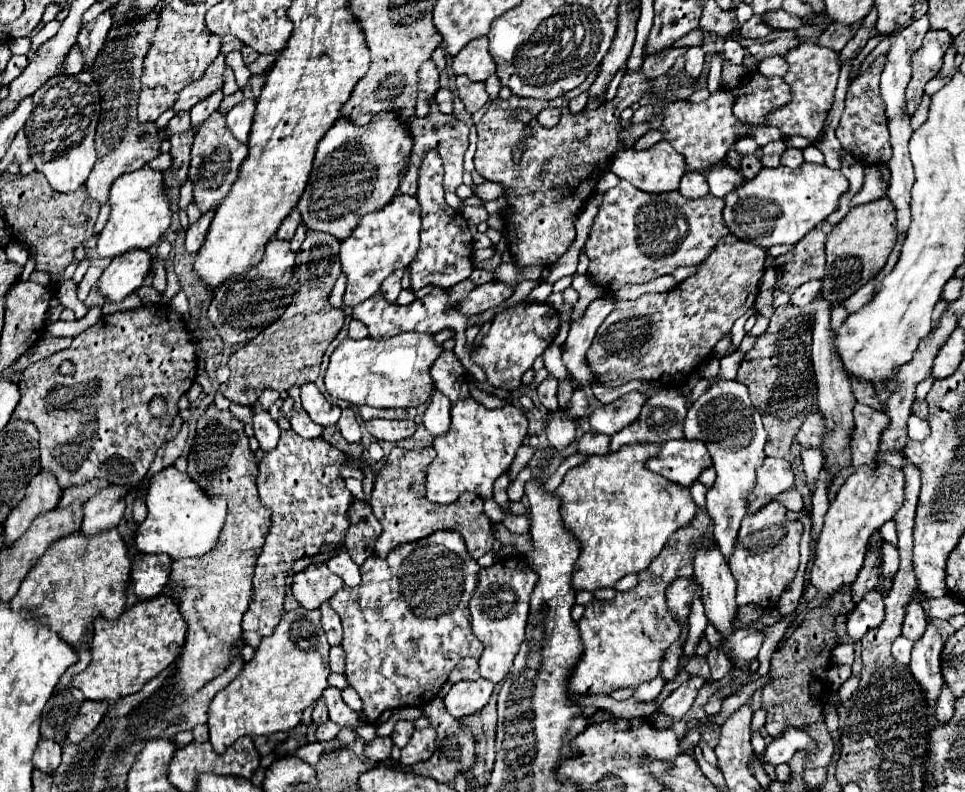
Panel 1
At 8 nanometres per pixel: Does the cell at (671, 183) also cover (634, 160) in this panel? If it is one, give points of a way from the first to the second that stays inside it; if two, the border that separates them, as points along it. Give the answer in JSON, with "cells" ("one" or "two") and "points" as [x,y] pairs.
{"cells":"one","points":[[652,168]]}

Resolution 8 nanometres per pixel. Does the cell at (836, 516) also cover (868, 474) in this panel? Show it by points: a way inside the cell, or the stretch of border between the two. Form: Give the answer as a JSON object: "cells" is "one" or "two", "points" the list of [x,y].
{"cells":"one","points":[[848,491]]}

